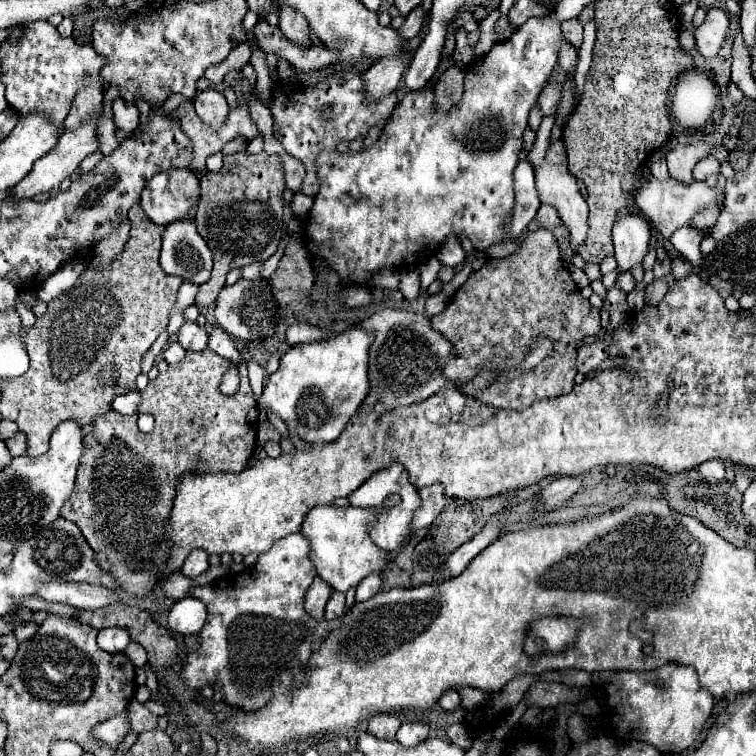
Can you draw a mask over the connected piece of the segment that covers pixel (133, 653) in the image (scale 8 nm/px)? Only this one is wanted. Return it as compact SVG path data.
M130 642L124 652L126 652L126 656L132 660L132 664L136 668L142 668L146 664L146 650L142 646L138 646L136 642Z

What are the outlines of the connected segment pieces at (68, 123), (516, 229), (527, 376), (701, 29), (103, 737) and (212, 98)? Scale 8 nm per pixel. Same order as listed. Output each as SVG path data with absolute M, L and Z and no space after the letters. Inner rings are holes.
M86 82L86 86L76 94L72 102L70 114L64 120L64 128L76 128L82 118L98 110L102 110L102 86L98 82Z
M520 162L516 166L514 192L516 192L516 204L514 204L514 214L512 214L510 238L518 238L540 208L540 198L534 184L534 168L530 162Z
M548 230L528 232L522 248L504 260L492 258L490 262L488 258L484 266L472 272L466 284L456 290L446 308L430 320L430 326L452 344L452 354L442 374L450 382L464 386L480 374L482 366L490 364L498 376L490 386L470 396L502 410L524 410L536 400L568 394L574 388L578 342L604 334L600 308L594 308L580 296L580 288L572 280L568 266L560 260L558 242ZM538 338L550 338L554 342L552 354L534 370L520 372L522 358L526 358Z
M712 8L706 14L706 20L696 26L694 30L694 38L696 38L696 50L704 56L704 58L714 58L718 48L722 46L726 34L728 34L728 14L724 10Z
M124 710L122 714L100 722L94 728L94 738L98 738L104 744L118 744L124 740L124 736L130 732L130 722L128 722L128 710Z
M208 88L204 92L198 92L194 96L194 108L196 108L196 114L210 126L218 128L224 124L226 116L228 116L228 104L226 104L226 98L224 94L220 94L218 90L214 88ZM220 118L220 120L218 120Z

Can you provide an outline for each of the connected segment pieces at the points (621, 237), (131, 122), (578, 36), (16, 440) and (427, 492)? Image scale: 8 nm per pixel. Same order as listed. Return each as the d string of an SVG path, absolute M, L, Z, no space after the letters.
M638 214L622 216L614 222L612 240L618 268L620 272L626 272L644 258L650 242L650 224Z
M122 98L114 100L114 122L118 130L132 134L140 126L140 112L136 106L124 102Z
M566 20L566 22L562 22L562 36L574 48L580 48L582 46L582 24L578 20Z
M16 434L14 438L10 438L8 442L6 442L6 446L10 448L10 454L12 456L22 456L22 454L26 454L26 450L28 450L28 446L26 446L26 434Z
M432 484L432 486L422 488L420 490L420 508L414 512L414 518L412 518L412 532L430 526L434 518L446 508L446 504L448 500L442 494L442 486Z

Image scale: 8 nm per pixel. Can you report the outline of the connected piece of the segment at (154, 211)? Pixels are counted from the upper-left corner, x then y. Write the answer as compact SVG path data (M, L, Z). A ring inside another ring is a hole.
M190 168L154 174L154 178L146 182L140 198L140 206L144 208L146 216L160 226L186 220L198 202L200 180Z

